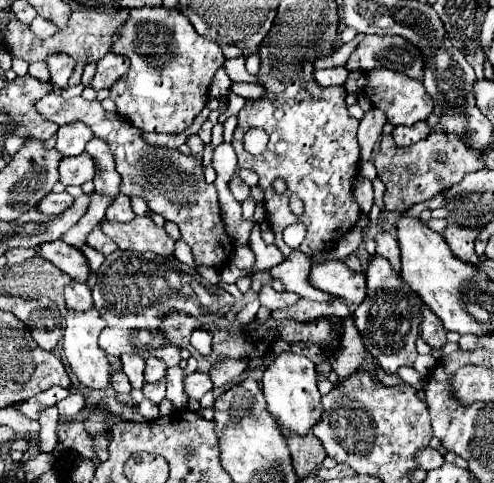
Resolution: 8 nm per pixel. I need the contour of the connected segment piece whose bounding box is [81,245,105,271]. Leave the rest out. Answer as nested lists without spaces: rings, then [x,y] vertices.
[[[83,245],[83,247],[81,247],[81,251],[83,251],[83,255],[87,257],[91,271],[97,271],[97,269],[103,265],[103,261],[105,261],[105,255],[103,255],[103,253],[95,251],[95,249],[93,249],[93,247],[89,247],[89,245]]]

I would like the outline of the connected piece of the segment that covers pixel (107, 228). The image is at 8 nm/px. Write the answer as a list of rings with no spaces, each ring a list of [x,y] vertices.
[[[149,215],[135,217],[131,223],[121,225],[103,221],[101,229],[119,245],[119,249],[129,249],[137,253],[151,251],[165,259],[173,257],[175,239],[171,239],[163,227],[157,227]]]

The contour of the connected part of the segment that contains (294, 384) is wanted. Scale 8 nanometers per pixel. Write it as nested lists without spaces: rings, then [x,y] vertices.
[[[281,353],[271,367],[265,369],[263,379],[263,393],[267,401],[267,411],[273,415],[277,421],[277,427],[281,433],[297,433],[297,435],[307,435],[317,421],[321,419],[323,403],[321,403],[321,393],[317,389],[317,373],[315,373],[315,363],[307,359],[305,355],[285,355]]]

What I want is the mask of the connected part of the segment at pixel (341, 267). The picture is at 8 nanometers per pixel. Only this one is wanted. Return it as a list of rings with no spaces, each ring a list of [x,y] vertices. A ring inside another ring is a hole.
[[[323,261],[313,265],[309,283],[325,293],[337,295],[353,307],[361,305],[367,297],[365,275],[351,271],[343,261]]]

